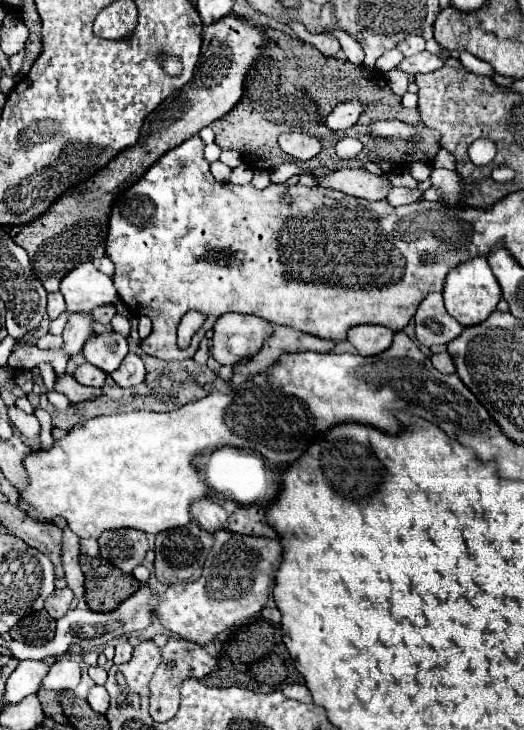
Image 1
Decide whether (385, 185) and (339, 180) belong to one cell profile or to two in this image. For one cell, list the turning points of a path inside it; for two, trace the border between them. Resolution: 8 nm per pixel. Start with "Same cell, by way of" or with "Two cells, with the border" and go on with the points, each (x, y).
Same cell, by way of (362, 180)

